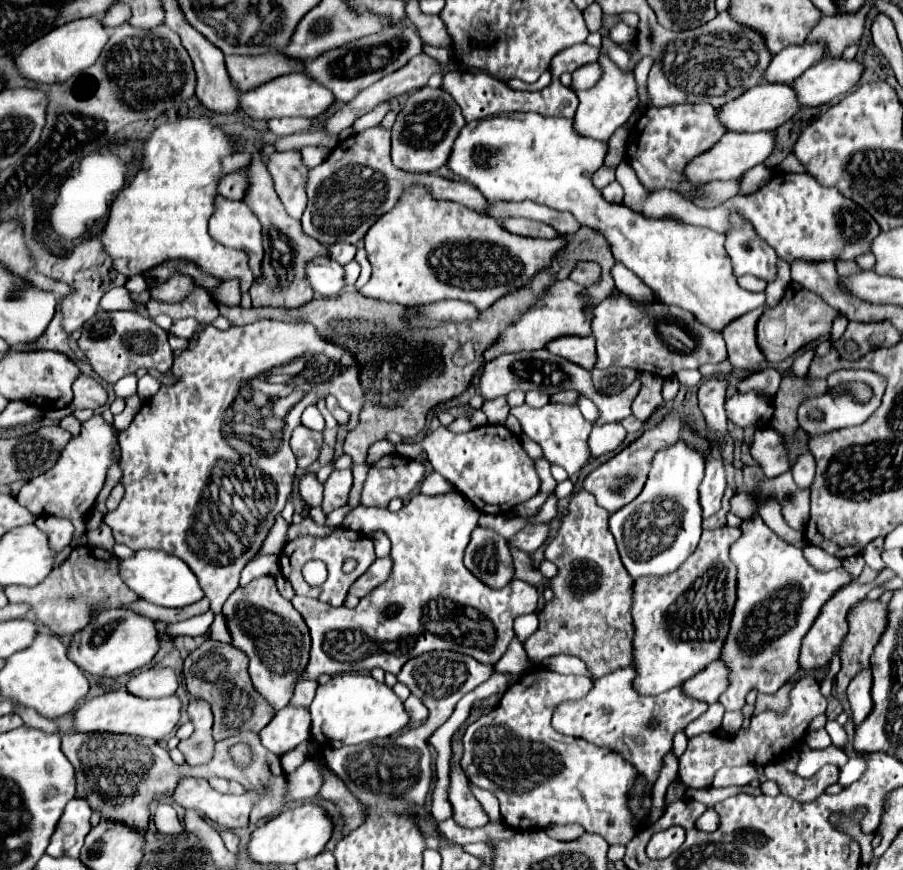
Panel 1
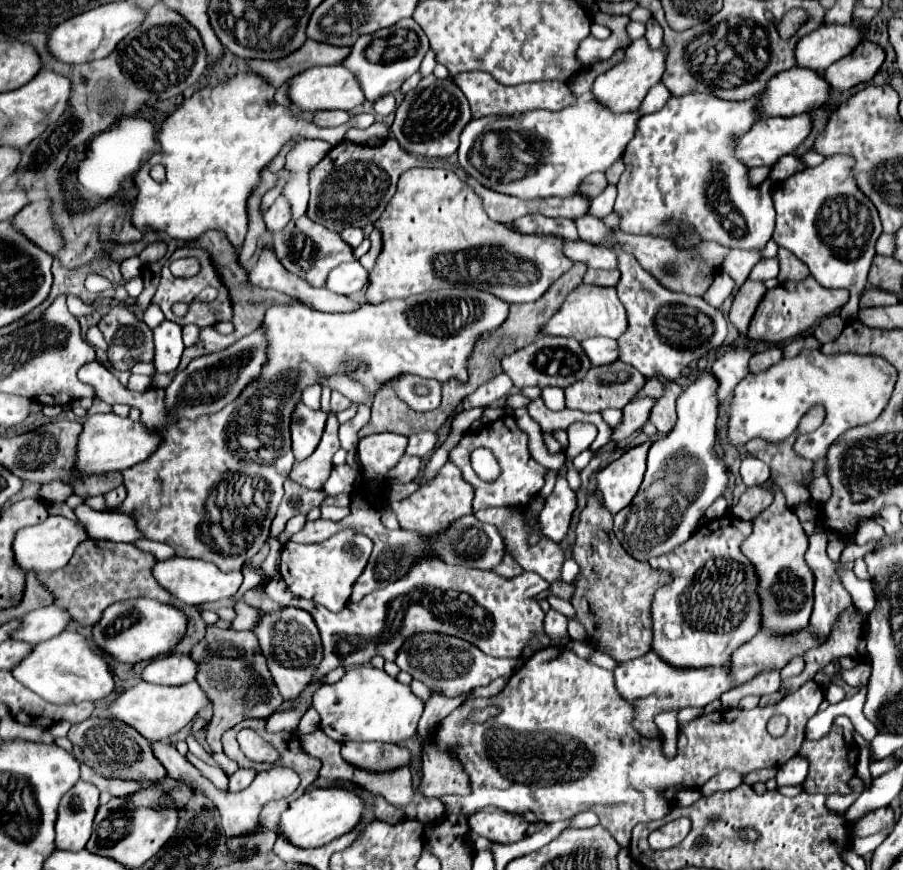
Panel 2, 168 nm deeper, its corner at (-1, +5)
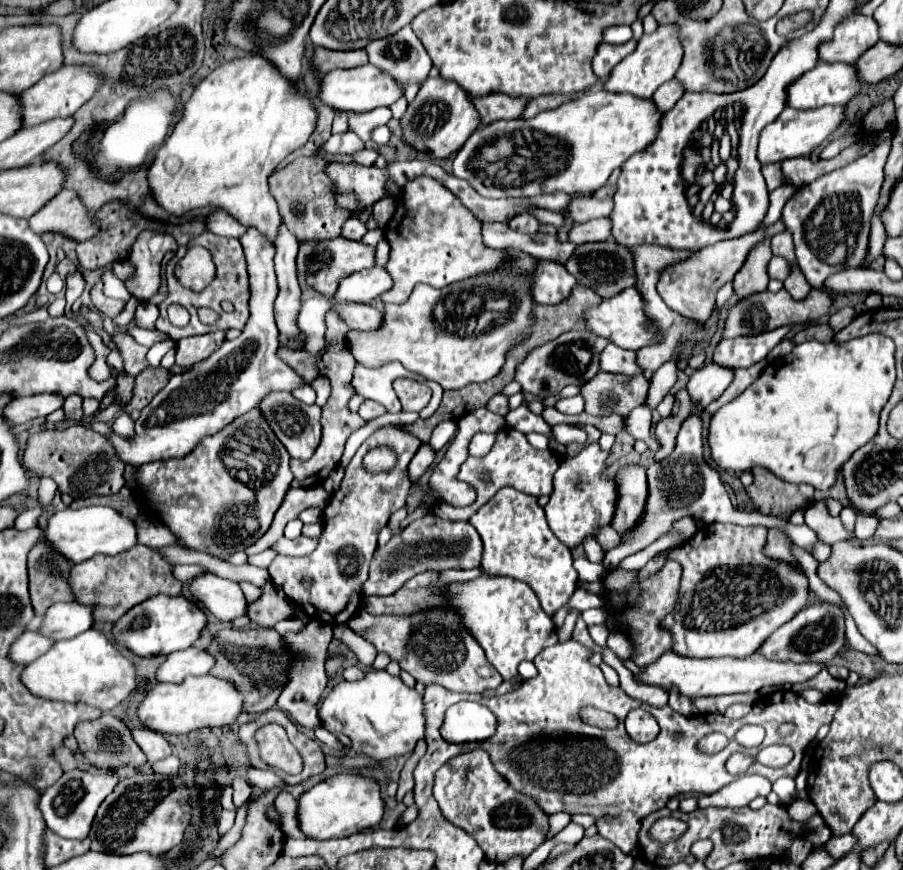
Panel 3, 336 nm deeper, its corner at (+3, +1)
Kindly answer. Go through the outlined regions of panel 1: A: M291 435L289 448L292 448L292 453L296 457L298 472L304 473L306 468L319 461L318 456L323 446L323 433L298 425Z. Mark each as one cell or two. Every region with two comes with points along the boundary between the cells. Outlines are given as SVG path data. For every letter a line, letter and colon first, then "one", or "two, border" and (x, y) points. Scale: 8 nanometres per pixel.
A: one

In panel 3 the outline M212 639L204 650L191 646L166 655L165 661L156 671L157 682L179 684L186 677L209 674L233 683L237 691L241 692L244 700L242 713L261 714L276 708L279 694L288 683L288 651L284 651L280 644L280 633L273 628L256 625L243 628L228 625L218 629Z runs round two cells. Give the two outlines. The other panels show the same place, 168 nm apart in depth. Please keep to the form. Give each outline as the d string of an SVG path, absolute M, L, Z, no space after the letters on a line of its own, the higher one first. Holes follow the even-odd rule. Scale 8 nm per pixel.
M228 625L226 628L218 629L212 639L213 641L204 649L215 659L215 665L208 674L233 683L237 691L241 692L244 700L242 702L242 713L261 714L264 711L276 708L279 694L285 688L285 684L288 683L288 651L284 651L280 644L280 633L277 633L273 628L256 625L248 625L243 628Z
M193 646L166 655L155 675L160 683L182 683L186 677L208 675L215 665L215 659L209 652Z

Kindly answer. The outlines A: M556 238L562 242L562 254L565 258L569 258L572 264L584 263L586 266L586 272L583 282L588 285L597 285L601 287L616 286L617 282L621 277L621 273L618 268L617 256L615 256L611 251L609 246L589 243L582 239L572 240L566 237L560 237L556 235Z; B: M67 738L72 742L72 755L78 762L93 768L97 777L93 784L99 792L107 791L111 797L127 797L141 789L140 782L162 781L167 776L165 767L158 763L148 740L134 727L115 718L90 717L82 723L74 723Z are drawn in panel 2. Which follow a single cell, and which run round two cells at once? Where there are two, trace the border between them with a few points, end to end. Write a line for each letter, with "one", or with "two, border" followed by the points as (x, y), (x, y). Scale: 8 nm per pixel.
A: two, border (586, 268), (602, 268), (617, 268)
B: two, border (98, 774), (104, 777), (134, 779), (139, 782)

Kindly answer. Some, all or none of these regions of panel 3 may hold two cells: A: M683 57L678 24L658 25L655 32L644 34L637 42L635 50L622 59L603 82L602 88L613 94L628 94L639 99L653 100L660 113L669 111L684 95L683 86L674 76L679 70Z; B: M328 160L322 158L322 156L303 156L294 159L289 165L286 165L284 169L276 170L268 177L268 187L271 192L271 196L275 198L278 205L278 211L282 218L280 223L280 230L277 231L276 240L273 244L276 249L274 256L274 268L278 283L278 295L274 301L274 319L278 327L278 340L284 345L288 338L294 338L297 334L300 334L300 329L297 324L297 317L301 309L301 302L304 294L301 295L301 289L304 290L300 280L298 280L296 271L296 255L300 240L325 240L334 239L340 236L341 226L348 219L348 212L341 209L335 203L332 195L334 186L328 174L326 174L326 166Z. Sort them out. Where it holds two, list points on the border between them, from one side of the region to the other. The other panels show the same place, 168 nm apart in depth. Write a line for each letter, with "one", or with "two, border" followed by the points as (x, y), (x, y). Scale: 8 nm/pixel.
A: two, border (674, 78), (664, 82), (650, 97)
B: two, border (282, 222), (289, 230), (299, 240)

